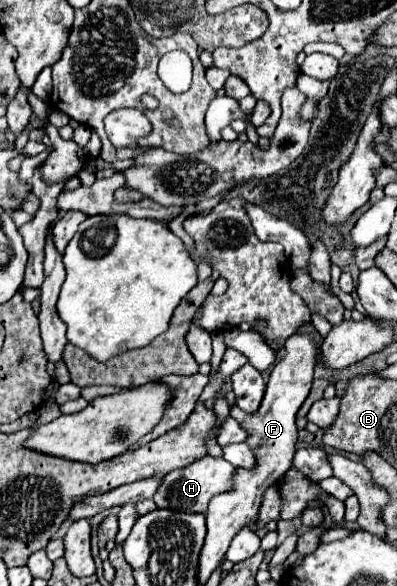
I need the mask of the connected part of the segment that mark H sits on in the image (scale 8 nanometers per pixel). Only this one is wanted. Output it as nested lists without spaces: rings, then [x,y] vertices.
[[[205,455],[203,459],[195,461],[193,465],[175,469],[165,475],[163,485],[155,493],[155,503],[161,509],[173,509],[173,511],[187,511],[187,513],[205,513],[209,501],[225,491],[233,489],[233,475],[235,467],[225,459],[215,459],[211,455]]]

